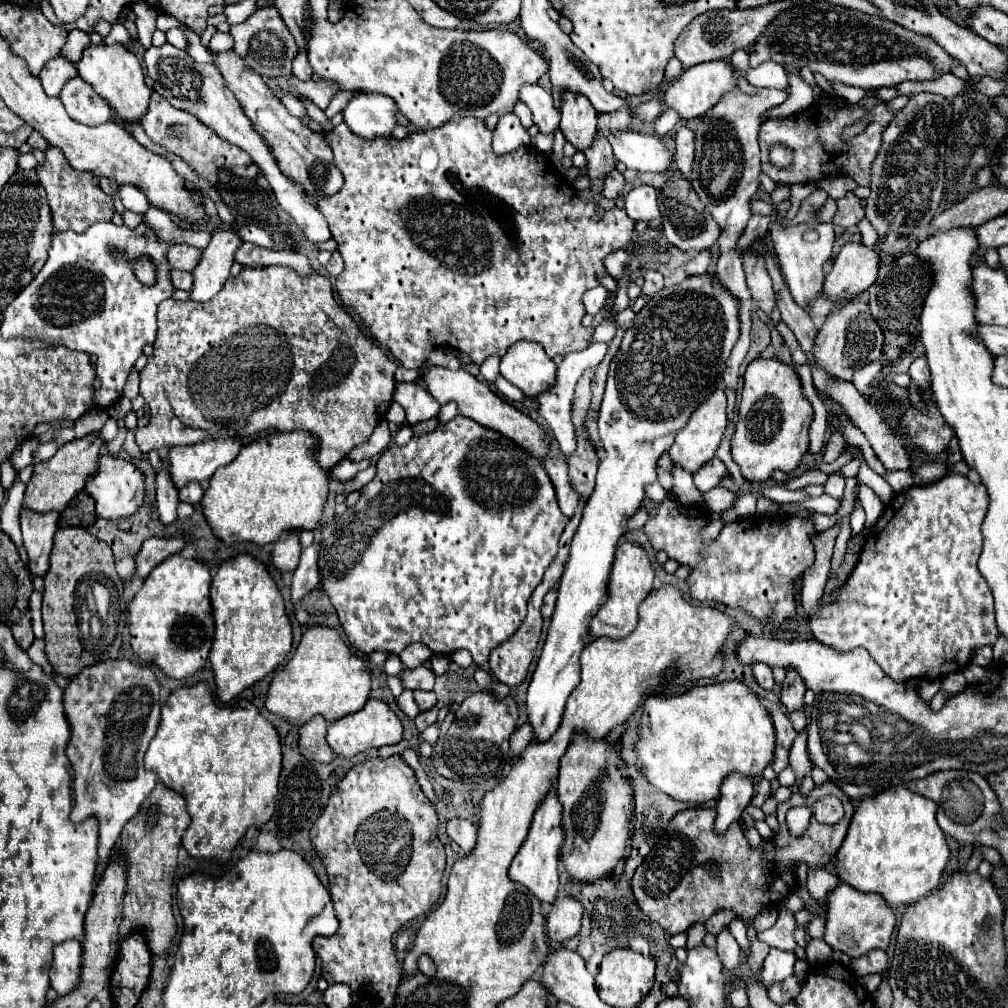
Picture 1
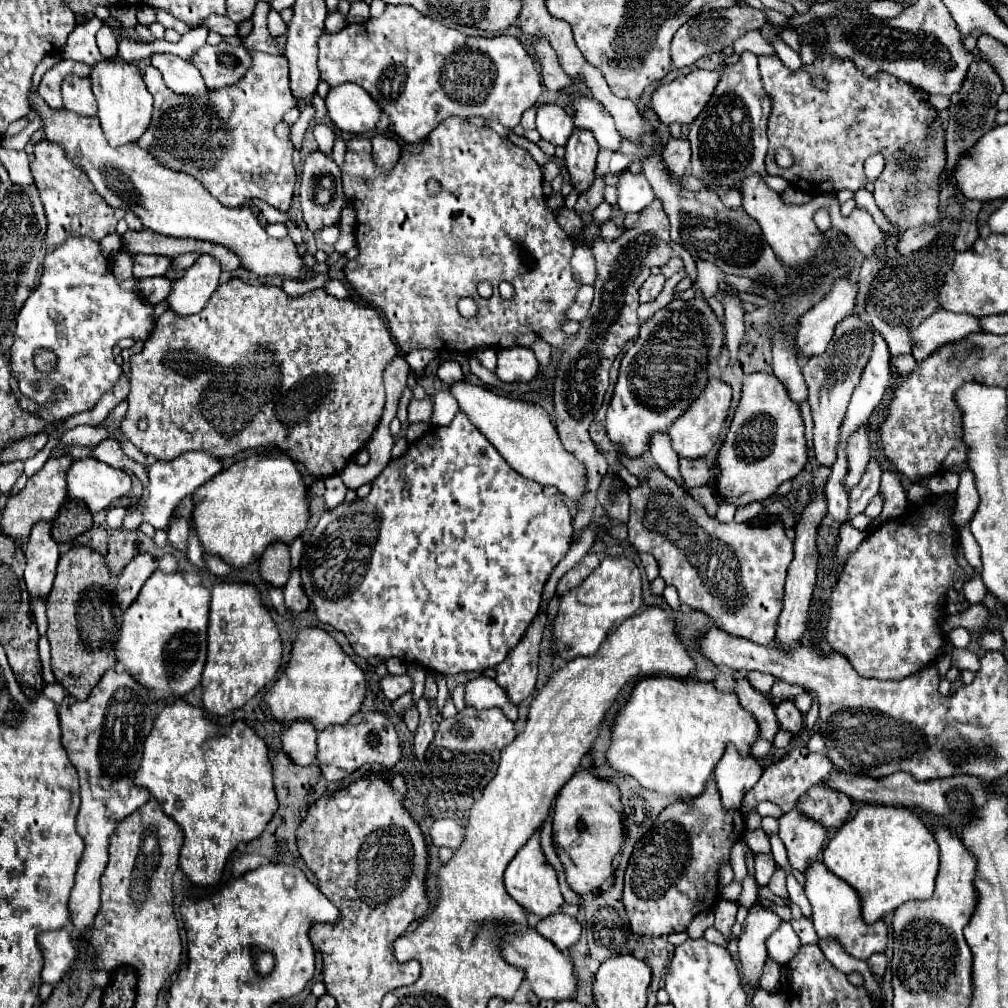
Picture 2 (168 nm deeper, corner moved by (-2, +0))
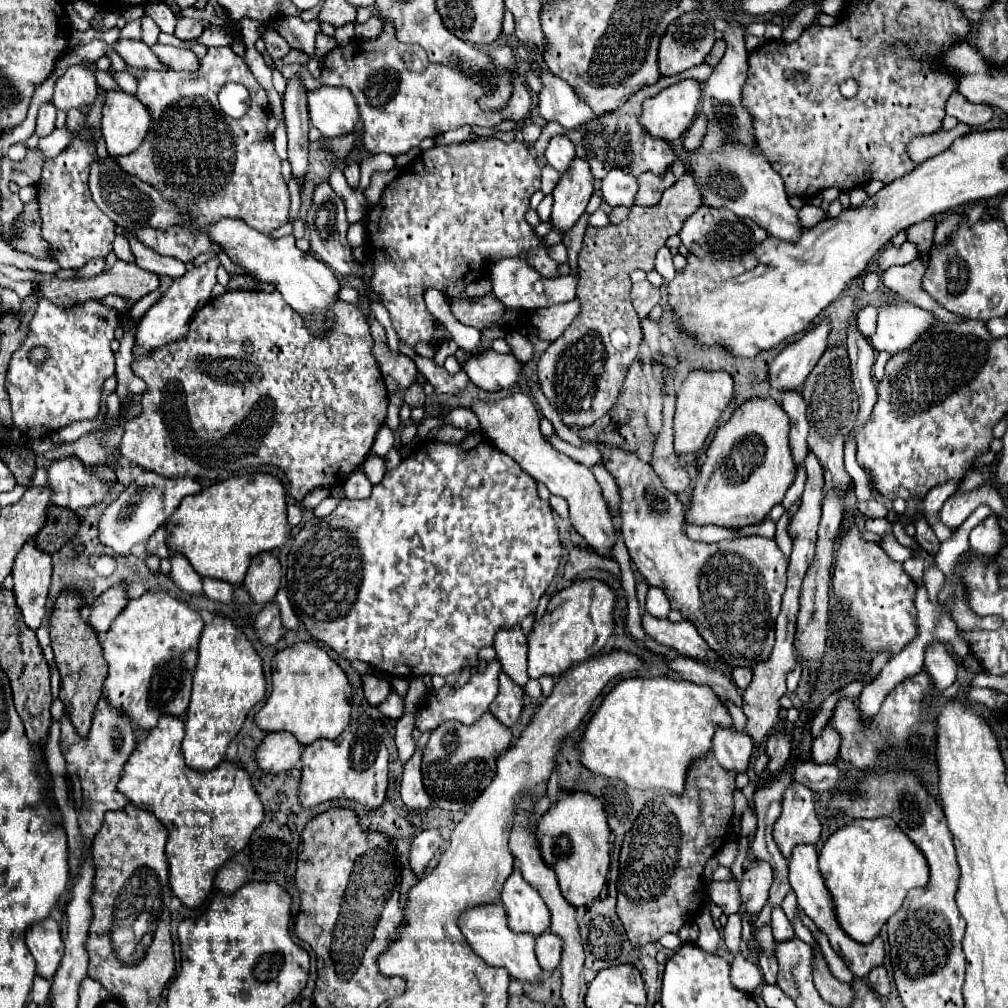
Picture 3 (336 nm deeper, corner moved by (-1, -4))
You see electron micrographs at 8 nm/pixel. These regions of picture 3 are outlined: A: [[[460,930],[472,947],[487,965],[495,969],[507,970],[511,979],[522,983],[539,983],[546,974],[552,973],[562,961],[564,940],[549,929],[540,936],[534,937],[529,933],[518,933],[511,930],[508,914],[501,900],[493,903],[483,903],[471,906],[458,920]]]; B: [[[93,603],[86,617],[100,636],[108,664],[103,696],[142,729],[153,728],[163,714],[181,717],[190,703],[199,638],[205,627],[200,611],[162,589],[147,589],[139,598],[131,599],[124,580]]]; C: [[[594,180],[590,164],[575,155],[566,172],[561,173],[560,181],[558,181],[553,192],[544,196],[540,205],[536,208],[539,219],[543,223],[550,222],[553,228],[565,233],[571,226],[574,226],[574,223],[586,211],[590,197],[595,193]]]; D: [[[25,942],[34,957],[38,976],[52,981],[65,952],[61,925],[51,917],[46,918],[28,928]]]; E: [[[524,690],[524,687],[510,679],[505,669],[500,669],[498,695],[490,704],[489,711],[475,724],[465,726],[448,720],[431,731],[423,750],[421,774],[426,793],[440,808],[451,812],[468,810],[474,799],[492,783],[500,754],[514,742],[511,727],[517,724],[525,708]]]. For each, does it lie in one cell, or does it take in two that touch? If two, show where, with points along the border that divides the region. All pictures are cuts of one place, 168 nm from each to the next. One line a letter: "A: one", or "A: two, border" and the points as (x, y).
A: two, border (535, 937), (535, 957), (545, 974)
B: two, border (131, 599), (115, 618), (100, 636)
C: two, border (552, 193), (553, 205), (549, 221)
D: one
E: two, border (489, 710), (506, 726), (510, 727)

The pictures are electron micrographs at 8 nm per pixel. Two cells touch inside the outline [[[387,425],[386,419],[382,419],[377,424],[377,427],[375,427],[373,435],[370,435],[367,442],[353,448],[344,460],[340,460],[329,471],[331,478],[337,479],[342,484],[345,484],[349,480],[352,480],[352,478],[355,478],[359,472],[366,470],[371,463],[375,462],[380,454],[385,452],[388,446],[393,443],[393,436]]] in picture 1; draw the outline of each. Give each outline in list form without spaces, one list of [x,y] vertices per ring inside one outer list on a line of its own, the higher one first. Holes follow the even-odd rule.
[[[382,419],[379,424],[377,424],[377,427],[375,427],[373,435],[370,435],[369,440],[353,448],[346,458],[354,460],[354,462],[361,460],[370,460],[371,463],[375,462],[380,454],[385,452],[388,446],[393,443],[393,436],[387,428],[387,425],[386,419]]]
[[[344,458],[344,460],[340,460],[340,462],[329,471],[329,475],[331,478],[337,479],[342,484],[345,484],[349,482],[349,480],[352,480],[352,478],[355,478],[359,472],[366,470],[369,465],[371,465],[370,460],[354,462],[354,460]]]

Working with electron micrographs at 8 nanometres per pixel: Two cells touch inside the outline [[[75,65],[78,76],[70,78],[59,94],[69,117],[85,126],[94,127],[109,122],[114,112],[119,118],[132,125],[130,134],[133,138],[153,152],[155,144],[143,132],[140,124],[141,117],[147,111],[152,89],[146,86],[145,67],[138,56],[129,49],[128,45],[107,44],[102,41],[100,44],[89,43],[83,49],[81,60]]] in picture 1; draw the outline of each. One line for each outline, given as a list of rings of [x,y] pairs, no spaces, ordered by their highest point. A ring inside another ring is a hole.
[[[102,41],[100,44],[89,43],[83,49],[81,60],[75,63],[78,75],[93,86],[93,89],[97,91],[97,94],[104,98],[106,104],[119,118],[122,118],[127,123],[132,125],[133,138],[143,144],[147,150],[153,152],[155,144],[153,140],[150,140],[149,136],[143,132],[140,120],[147,111],[150,95],[152,89],[146,86],[145,82],[145,67],[138,56],[132,52],[128,45],[121,43],[107,44]]]
[[[79,75],[67,81],[59,98],[69,117],[85,126],[99,126],[112,119],[109,104]]]

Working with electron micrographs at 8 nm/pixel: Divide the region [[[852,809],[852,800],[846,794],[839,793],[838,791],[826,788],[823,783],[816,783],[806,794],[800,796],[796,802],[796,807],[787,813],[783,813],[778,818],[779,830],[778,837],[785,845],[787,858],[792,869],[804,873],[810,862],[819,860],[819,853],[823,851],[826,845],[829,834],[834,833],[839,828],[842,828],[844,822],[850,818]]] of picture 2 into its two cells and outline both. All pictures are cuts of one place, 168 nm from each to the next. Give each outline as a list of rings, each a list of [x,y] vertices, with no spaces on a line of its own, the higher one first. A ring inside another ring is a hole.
[[[816,783],[800,796],[796,808],[832,834],[850,818],[852,800],[846,794],[826,788],[823,783]]]
[[[793,808],[787,813],[783,813],[778,818],[778,837],[785,845],[787,858],[792,869],[804,873],[810,862],[819,860],[819,853],[823,851],[829,839],[828,830],[821,826],[819,822],[803,815],[798,808]]]

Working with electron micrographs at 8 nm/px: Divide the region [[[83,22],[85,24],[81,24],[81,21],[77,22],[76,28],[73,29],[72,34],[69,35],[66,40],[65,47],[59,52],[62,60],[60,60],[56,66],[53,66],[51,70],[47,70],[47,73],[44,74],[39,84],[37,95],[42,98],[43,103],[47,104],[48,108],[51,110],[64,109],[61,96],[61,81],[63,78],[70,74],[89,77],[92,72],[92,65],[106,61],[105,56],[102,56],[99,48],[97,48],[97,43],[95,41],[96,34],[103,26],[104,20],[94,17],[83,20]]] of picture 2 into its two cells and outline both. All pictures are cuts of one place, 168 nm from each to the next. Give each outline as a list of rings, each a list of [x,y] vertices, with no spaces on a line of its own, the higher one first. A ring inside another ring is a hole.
[[[90,18],[77,22],[76,28],[66,40],[65,47],[60,51],[62,59],[94,65],[98,62],[106,61],[105,56],[101,55],[95,41],[98,30],[103,26],[104,20],[100,18]]]
[[[62,59],[53,66],[51,70],[47,70],[38,87],[37,95],[42,98],[43,103],[47,104],[51,110],[64,109],[61,96],[61,81],[70,74],[89,77],[92,72],[92,65],[81,62],[72,61],[70,59]]]

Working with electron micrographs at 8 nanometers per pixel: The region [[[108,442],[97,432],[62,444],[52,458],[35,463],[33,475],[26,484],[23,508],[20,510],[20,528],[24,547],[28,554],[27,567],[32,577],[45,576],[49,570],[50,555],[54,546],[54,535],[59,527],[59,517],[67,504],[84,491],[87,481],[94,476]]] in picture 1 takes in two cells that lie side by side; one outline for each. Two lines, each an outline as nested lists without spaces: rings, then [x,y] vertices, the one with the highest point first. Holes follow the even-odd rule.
[[[91,432],[82,438],[62,444],[52,458],[35,463],[32,466],[31,480],[26,484],[25,496],[22,501],[23,508],[41,513],[50,512],[50,510],[62,513],[67,504],[79,492],[84,491],[89,478],[94,476],[106,446],[108,446],[106,440],[103,440],[97,432]]]
[[[22,508],[20,512],[22,540],[29,556],[27,567],[32,577],[44,577],[49,570],[54,535],[60,528],[60,512],[50,510],[50,512],[41,513],[28,508]]]

